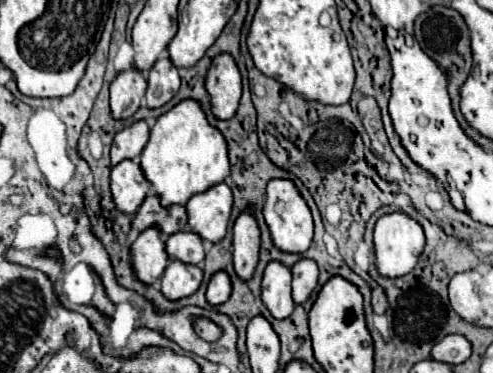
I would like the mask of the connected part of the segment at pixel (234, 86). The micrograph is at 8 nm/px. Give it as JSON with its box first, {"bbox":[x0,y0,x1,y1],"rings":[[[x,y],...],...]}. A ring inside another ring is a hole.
{"bbox":[205,54,241,118],"rings":[[[219,54],[207,74],[205,88],[211,96],[213,114],[217,118],[231,118],[237,112],[241,98],[241,74],[231,54]]]}

